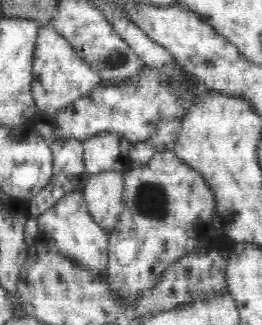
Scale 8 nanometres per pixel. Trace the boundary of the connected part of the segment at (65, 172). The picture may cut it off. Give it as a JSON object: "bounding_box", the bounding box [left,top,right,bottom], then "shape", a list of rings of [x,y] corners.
{"bounding_box":[26,139,88,219],"shape":[[[62,139],[49,141],[49,145],[52,149],[53,177],[42,191],[26,201],[29,217],[33,219],[50,211],[70,192],[82,189],[88,179],[83,161],[83,141]]]}

